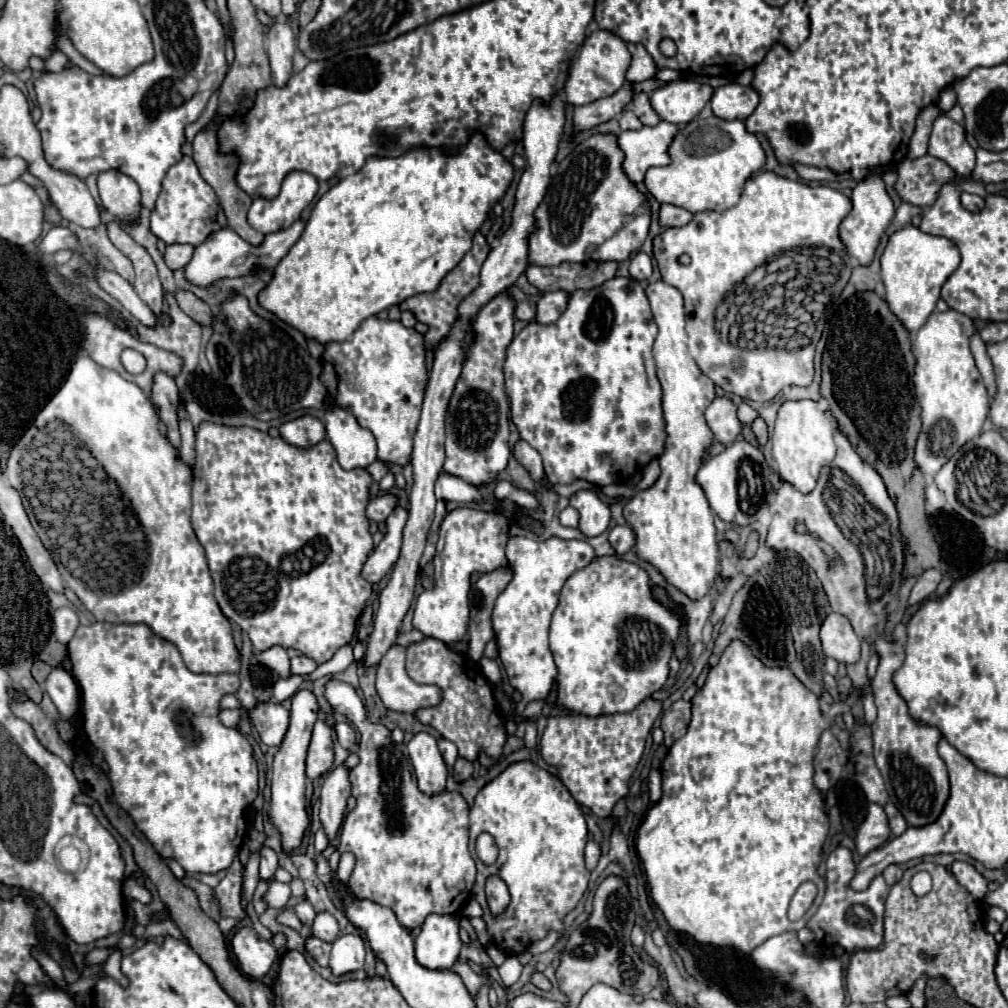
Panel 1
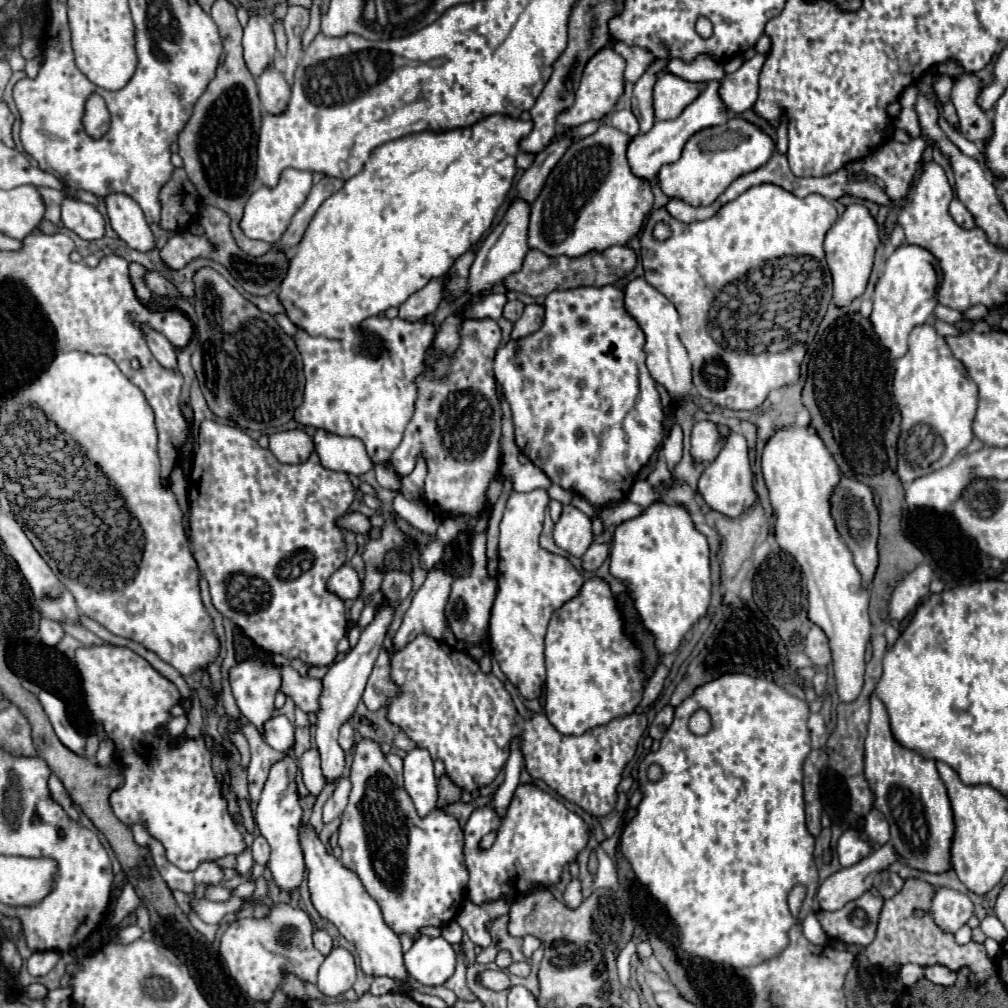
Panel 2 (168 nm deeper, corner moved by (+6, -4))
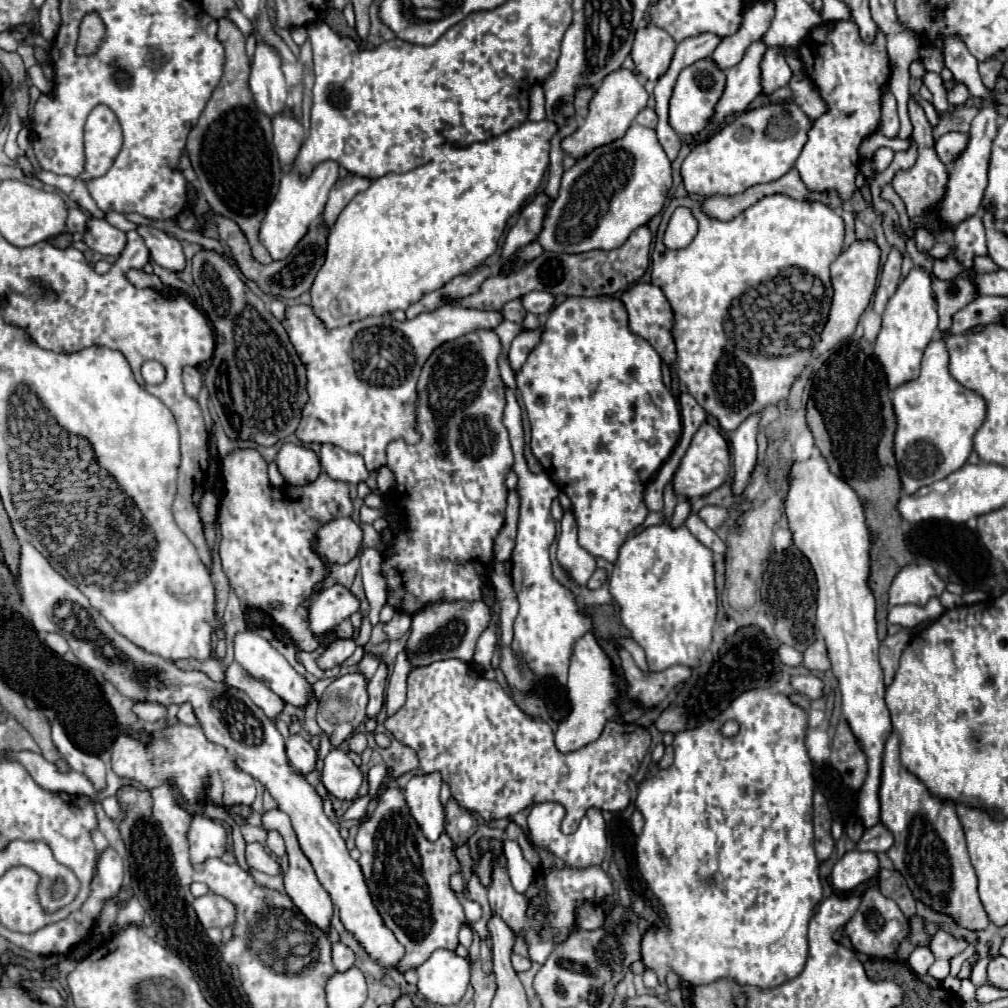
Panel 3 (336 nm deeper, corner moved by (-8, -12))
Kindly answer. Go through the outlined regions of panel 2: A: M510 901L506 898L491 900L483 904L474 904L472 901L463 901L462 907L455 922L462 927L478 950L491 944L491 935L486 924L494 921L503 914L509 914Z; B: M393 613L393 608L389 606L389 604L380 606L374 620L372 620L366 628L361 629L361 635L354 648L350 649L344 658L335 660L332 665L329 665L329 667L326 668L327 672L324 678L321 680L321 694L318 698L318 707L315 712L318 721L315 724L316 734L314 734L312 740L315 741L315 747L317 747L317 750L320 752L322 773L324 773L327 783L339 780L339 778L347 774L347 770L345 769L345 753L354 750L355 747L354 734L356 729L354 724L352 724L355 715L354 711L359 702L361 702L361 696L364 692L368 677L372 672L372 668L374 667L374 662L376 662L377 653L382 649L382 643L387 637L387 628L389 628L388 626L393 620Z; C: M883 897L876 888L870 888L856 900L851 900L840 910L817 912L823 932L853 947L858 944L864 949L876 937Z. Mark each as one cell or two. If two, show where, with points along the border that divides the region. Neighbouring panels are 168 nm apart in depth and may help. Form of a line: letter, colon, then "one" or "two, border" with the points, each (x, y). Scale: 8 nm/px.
A: one
B: two, border (351, 722), (346, 721), (339, 728), (336, 738), (344, 753)
C: one

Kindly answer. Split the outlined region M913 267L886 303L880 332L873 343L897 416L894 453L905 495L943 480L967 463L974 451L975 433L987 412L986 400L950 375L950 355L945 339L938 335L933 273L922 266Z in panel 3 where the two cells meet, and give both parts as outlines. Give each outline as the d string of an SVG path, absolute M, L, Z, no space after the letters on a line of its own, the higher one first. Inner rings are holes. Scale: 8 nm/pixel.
M913 266L908 276L901 279L896 293L881 313L880 332L873 343L873 353L882 363L889 390L919 376L923 352L931 340L938 336L938 304L934 295L932 275L922 266Z
M938 335L923 352L919 376L890 393L898 423L895 460L905 495L943 480L962 468L974 451L975 433L986 416L986 400L950 375L949 362L945 339Z

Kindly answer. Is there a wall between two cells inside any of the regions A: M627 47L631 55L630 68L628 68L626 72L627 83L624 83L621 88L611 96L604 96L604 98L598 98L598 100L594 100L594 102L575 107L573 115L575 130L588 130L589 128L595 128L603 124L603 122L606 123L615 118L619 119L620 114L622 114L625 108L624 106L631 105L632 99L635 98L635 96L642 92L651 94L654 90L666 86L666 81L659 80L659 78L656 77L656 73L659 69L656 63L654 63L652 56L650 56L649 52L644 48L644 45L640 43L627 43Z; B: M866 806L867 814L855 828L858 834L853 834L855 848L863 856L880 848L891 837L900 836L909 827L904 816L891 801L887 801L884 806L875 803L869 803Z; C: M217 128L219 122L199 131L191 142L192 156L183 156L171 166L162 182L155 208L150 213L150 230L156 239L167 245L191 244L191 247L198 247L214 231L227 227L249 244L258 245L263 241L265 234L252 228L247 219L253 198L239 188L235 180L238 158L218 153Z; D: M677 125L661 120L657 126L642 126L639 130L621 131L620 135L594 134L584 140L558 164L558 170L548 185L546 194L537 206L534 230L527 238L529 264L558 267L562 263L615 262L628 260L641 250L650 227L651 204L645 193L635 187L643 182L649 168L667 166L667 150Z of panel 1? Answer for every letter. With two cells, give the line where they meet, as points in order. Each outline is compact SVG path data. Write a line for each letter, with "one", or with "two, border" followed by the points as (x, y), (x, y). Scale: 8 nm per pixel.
A: two, border (655, 75), (641, 79), (627, 83)
B: two, border (883, 806), (889, 823), (889, 829), (893, 836)
C: two, border (192, 156), (199, 174), (213, 190), (226, 219), (227, 226)
D: two, border (617, 137), (617, 146), (622, 152), (622, 170), (634, 185)

